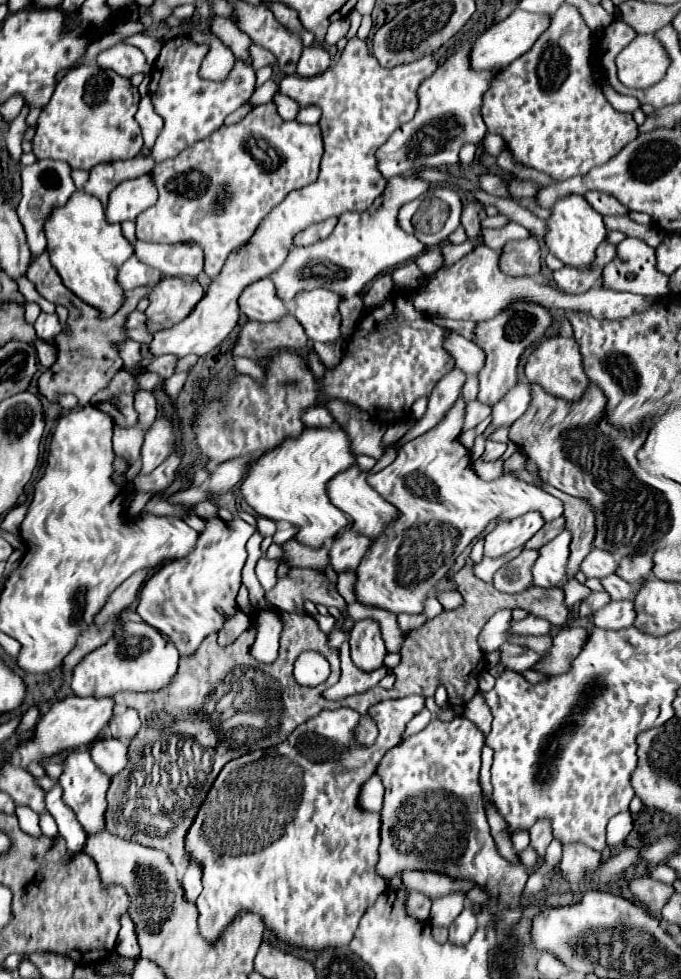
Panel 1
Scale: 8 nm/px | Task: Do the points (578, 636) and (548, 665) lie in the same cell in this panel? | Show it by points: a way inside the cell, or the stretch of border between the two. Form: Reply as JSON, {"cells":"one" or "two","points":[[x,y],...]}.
{"cells":"one","points":[[560,652]]}

